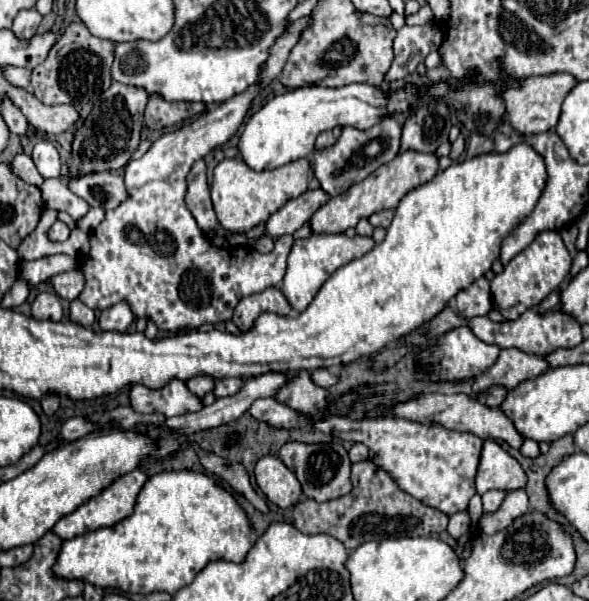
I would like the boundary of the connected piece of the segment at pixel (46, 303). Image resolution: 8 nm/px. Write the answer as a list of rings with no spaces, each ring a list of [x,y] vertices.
[[[41,292],[37,294],[35,302],[31,304],[31,312],[35,320],[61,320],[63,318],[63,308],[59,302],[57,294],[51,292]]]

